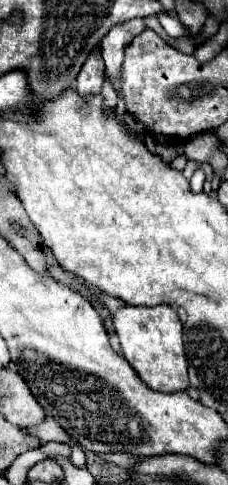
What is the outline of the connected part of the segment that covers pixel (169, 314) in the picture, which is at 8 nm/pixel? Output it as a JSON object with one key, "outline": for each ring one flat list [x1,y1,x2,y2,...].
{"outline":[[167,304,153,308,125,306,113,314,113,326,121,340,123,356,151,390,171,394,189,388,187,358,183,348,183,326,175,308]]}

